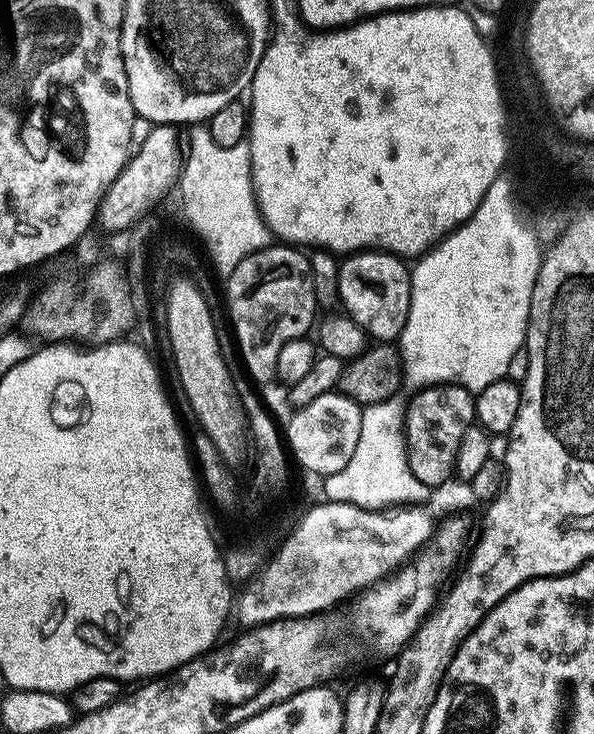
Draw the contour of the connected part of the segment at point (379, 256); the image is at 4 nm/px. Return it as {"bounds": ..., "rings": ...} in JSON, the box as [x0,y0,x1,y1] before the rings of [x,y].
{"bounds":[337,250,412,341],"rings":[[[361,250],[339,261],[337,290],[343,311],[373,341],[399,341],[410,310],[412,273],[401,257],[379,250]]]}

